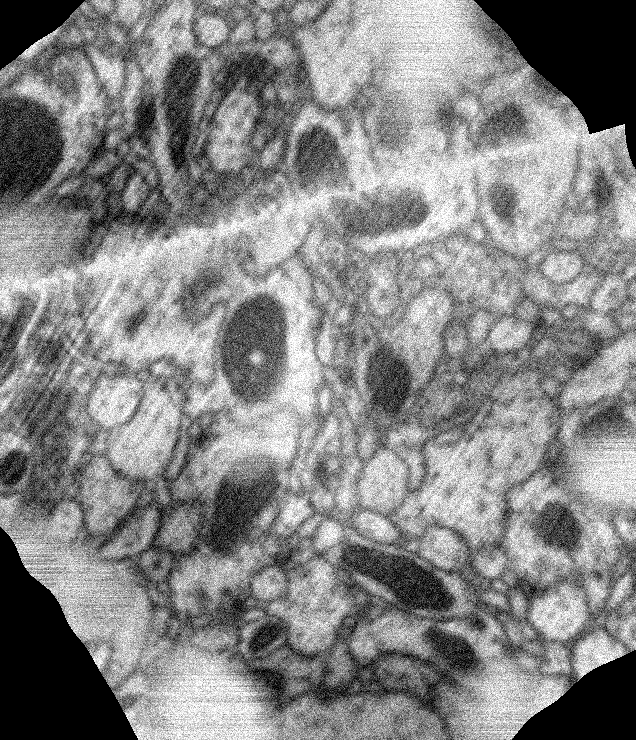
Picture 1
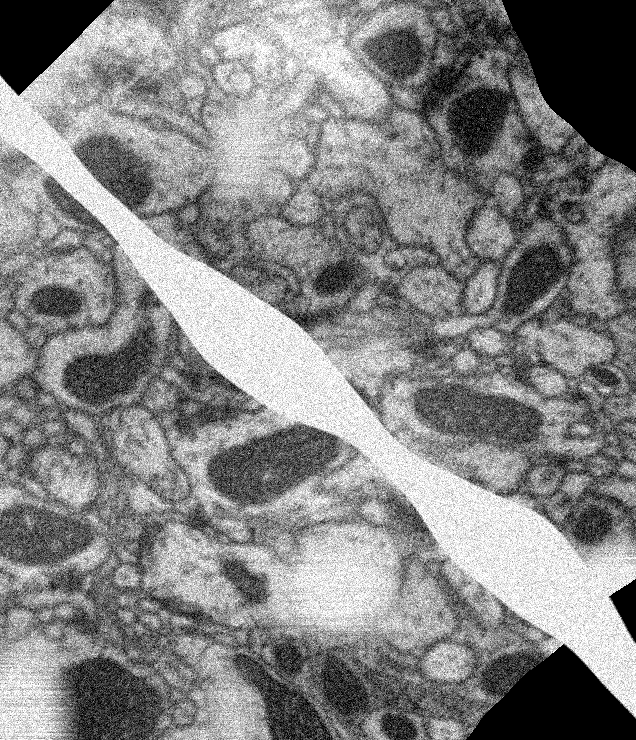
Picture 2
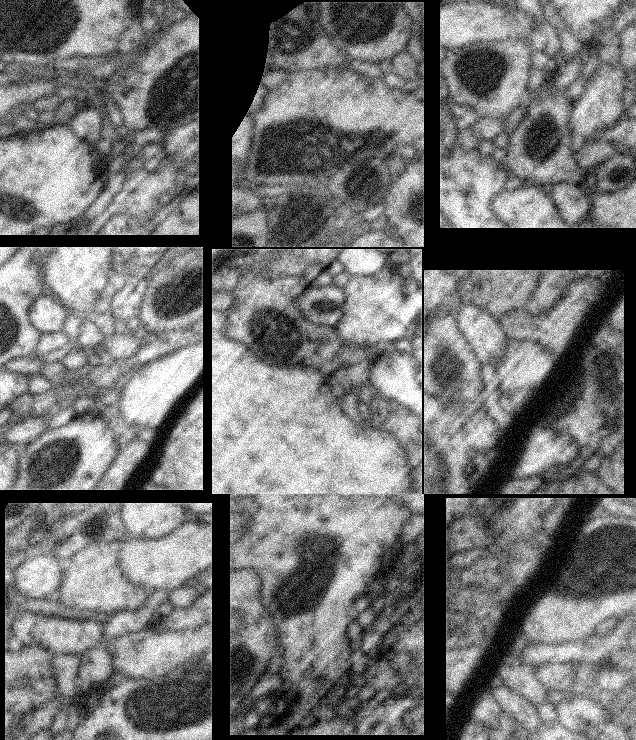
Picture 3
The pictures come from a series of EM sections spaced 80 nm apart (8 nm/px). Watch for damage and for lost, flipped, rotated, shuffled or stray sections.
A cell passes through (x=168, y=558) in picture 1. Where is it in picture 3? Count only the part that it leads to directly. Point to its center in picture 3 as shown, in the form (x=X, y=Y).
(x=97, y=665)

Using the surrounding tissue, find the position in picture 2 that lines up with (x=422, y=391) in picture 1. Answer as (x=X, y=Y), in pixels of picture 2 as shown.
(x=346, y=245)

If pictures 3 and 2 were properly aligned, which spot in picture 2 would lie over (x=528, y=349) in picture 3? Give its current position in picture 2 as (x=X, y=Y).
(x=470, y=235)

